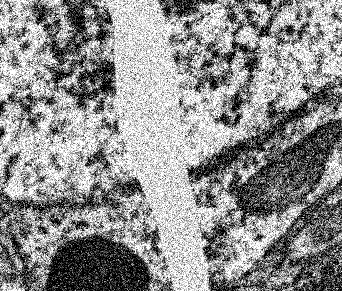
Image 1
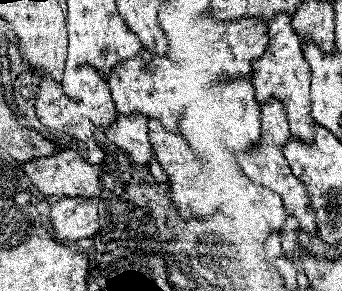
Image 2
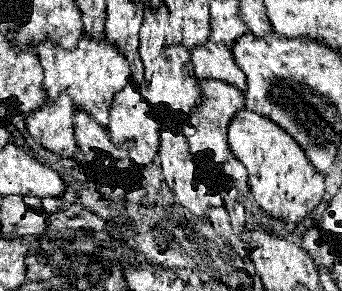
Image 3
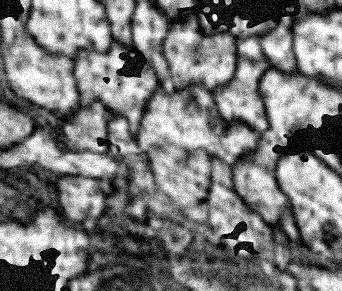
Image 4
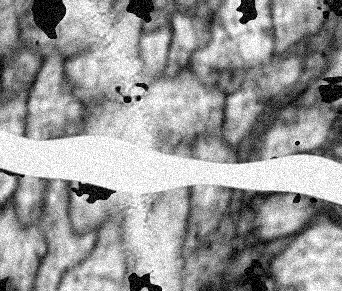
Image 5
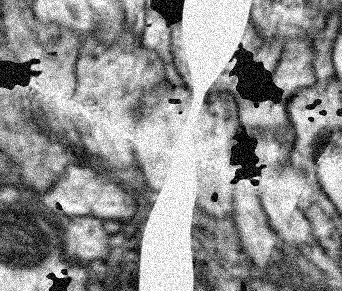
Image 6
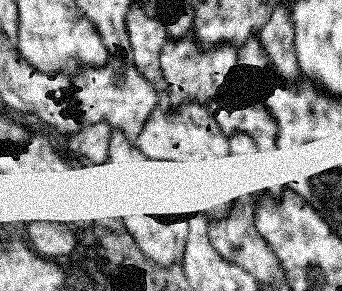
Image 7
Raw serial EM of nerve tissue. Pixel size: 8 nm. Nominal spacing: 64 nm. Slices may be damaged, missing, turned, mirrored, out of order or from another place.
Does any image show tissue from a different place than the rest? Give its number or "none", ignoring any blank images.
1

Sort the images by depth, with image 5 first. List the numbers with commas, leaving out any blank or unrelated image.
5, 2, 7, 4, 3, 6

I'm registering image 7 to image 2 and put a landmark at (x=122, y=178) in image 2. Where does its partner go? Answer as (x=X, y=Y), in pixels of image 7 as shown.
(x=90, y=235)

